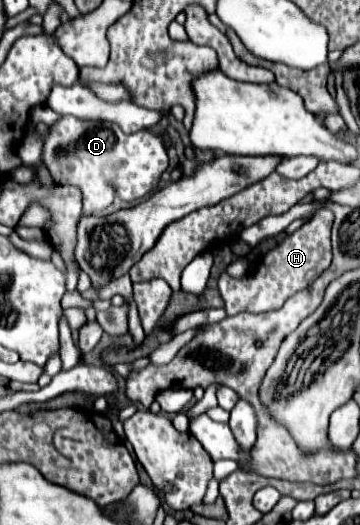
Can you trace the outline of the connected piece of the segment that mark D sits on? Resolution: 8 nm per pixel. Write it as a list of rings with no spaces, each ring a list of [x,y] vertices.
[[[62,117],[56,125],[50,127],[50,133],[44,135],[42,161],[56,183],[74,183],[76,187],[80,187],[84,195],[84,215],[96,215],[104,211],[108,205],[112,205],[116,197],[122,201],[136,201],[154,193],[160,175],[168,167],[168,153],[162,137],[146,129],[136,131],[132,135],[124,135],[124,131],[120,127],[114,127],[114,123],[68,121],[68,117]]]

